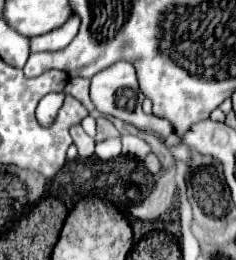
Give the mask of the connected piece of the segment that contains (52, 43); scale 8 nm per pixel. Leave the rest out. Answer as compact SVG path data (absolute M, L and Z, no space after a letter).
M73 16L67 24L63 24L63 28L57 28L43 36L31 38L29 48L31 48L31 52L55 52L55 50L61 50L67 44L71 44L71 40L77 36L77 32L79 32L79 16Z

